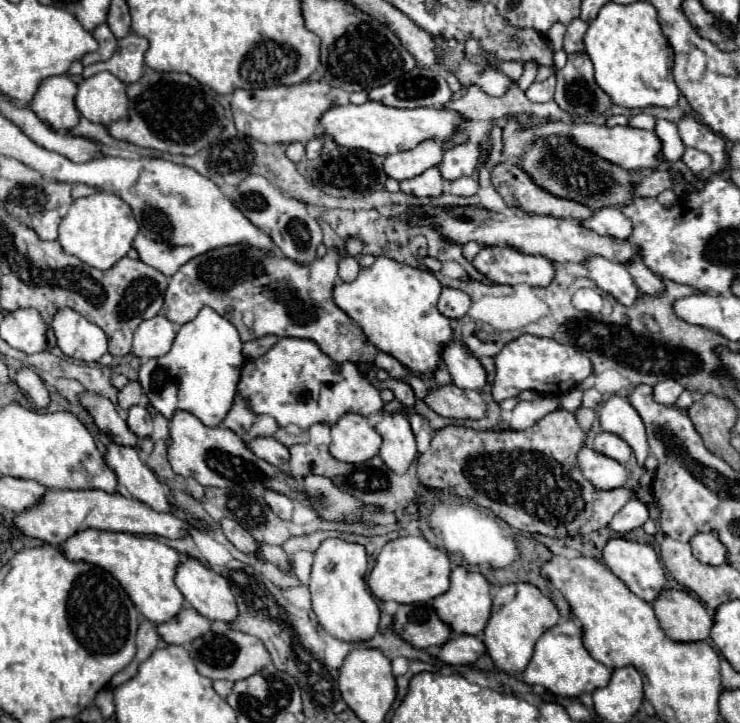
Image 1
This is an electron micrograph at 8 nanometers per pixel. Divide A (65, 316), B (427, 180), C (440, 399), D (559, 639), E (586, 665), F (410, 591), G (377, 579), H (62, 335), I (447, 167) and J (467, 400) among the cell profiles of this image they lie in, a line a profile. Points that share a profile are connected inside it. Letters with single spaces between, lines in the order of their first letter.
A H
B
C J
D E
F G
I

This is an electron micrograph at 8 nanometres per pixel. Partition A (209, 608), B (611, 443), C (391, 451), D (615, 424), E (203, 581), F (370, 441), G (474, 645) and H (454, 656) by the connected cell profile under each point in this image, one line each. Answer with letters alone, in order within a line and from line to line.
A E
B
C
D
F
G H

